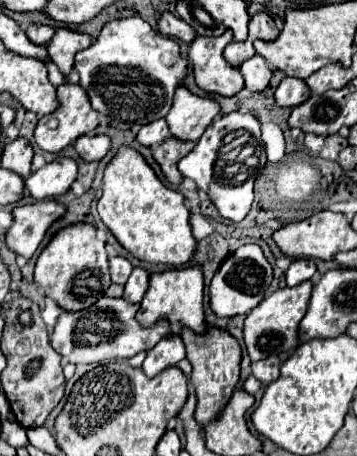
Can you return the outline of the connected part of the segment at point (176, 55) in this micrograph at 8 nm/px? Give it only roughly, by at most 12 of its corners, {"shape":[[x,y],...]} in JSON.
{"shape":[[146,20],[108,22],[76,54],[108,126],[168,114],[188,60]]}

